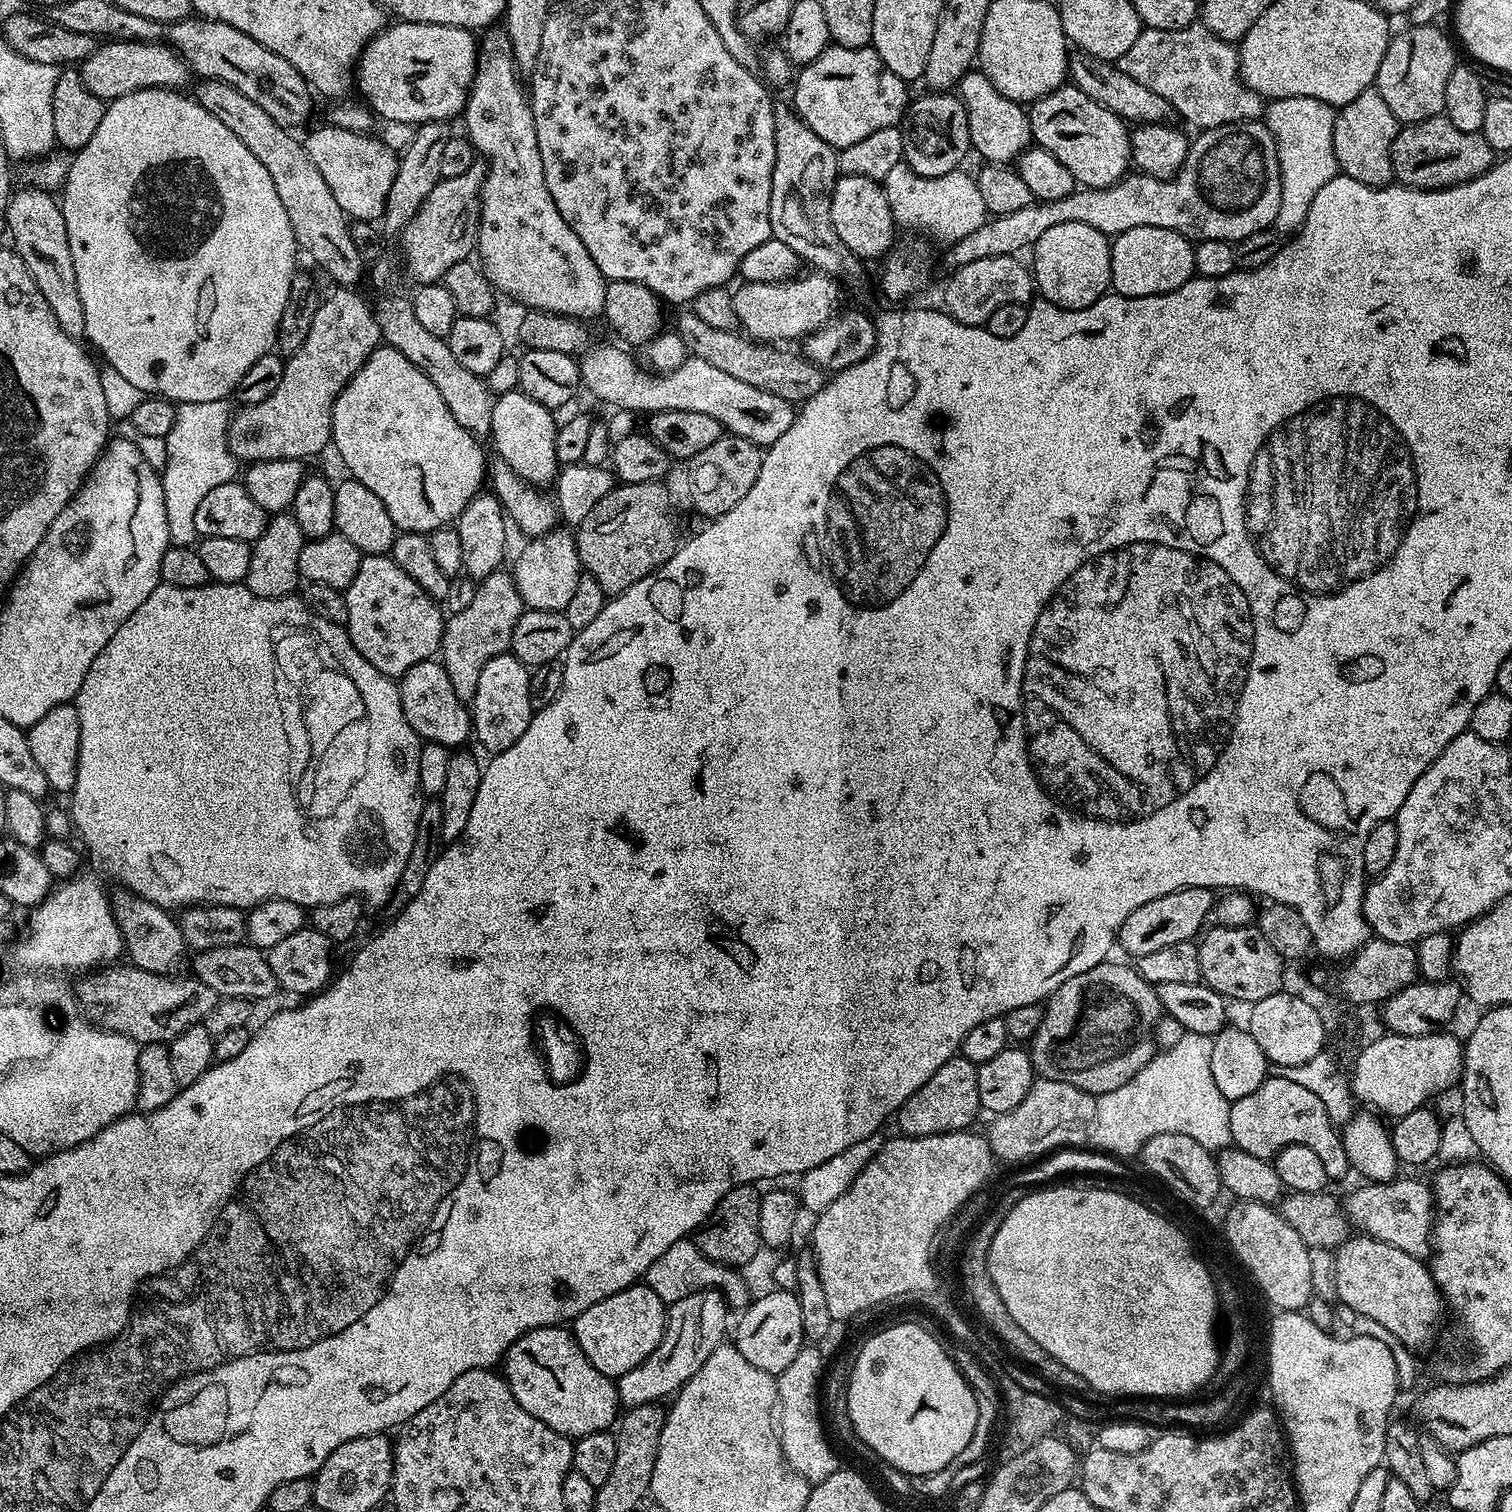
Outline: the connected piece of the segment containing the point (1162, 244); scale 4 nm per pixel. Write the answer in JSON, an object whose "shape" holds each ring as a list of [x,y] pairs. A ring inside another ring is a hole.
{"shape":[[[1134,226],[1134,230],[1126,230],[1115,237],[1111,246],[1110,288],[1117,296],[1146,298],[1154,294],[1166,294],[1193,279],[1196,270],[1193,241],[1174,230],[1166,230],[1162,226]]]}

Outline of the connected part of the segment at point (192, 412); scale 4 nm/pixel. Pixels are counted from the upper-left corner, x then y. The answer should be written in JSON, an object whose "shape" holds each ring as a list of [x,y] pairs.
{"shape":[[[228,400],[214,402],[190,402],[177,407],[174,426],[170,426],[166,442],[166,466],[160,472],[162,494],[166,506],[168,538],[172,544],[191,545],[197,539],[194,530],[194,510],[198,502],[223,484],[237,479],[238,461],[228,448]]]}

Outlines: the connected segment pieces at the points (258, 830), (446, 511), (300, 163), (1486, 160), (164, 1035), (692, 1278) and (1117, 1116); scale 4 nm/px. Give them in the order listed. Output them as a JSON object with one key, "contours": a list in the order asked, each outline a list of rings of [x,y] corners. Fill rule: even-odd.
{"contours":[[[[161,582],[152,591],[150,598],[146,598],[146,602],[142,602],[142,606],[138,606],[138,610],[134,610],[134,614],[130,614],[130,618],[126,618],[126,622],[122,622],[122,626],[118,626],[114,638],[110,638],[110,642],[106,642],[106,646],[102,646],[102,654],[98,654],[98,658],[94,658],[94,662],[90,662],[90,670],[86,670],[86,678],[82,678],[82,686],[78,690],[74,703],[78,710],[80,749],[78,750],[76,781],[70,793],[70,799],[72,799],[72,806],[70,805],[72,827],[75,835],[77,837],[80,835],[81,842],[88,847],[89,858],[102,871],[109,872],[114,879],[120,880],[116,882],[130,889],[134,894],[146,898],[159,908],[169,910],[183,910],[189,906],[203,906],[205,904],[217,904],[218,906],[251,910],[256,905],[267,900],[294,902],[305,910],[311,910],[320,904],[333,904],[339,900],[345,900],[348,896],[362,898],[363,903],[368,906],[371,906],[371,904],[384,906],[388,902],[396,883],[402,877],[402,870],[405,869],[407,858],[410,857],[410,850],[414,847],[415,830],[418,829],[420,806],[422,803],[422,793],[420,791],[420,783],[418,782],[418,754],[420,753],[422,741],[410,726],[410,722],[406,722],[406,714],[402,714],[400,690],[397,681],[393,677],[374,670],[374,666],[370,666],[370,662],[366,662],[366,658],[362,658],[362,654],[358,654],[358,650],[354,650],[354,646],[348,637],[348,629],[344,624],[335,624],[326,618],[320,617],[304,603],[303,599],[293,599],[292,596],[259,596],[250,591],[248,585],[243,582],[239,584],[209,582],[202,586],[194,586],[193,588],[170,586]],[[366,716],[372,716],[372,760],[368,760],[368,776],[364,776],[364,784],[360,784],[360,788],[356,788],[356,792],[352,792],[352,800],[348,800],[348,808],[344,808],[344,816],[340,816],[340,824],[336,824],[336,828],[328,828],[328,844],[316,844],[316,840],[312,840],[312,844],[308,844],[308,836],[304,836],[304,824],[300,824],[300,816],[296,816],[296,808],[292,808],[291,804],[294,780],[298,784],[298,778],[304,776],[306,762],[310,762],[310,756],[324,758],[324,754],[332,748],[332,742],[334,742],[334,738],[338,736],[338,732],[342,730],[344,724],[360,724],[362,720],[366,720]]],[[[387,346],[375,348],[370,354],[370,358],[366,358],[363,366],[348,379],[348,385],[338,394],[332,407],[332,444],[334,449],[336,448],[337,454],[344,459],[345,466],[348,467],[347,475],[353,480],[362,482],[362,486],[367,486],[376,495],[378,502],[382,502],[382,506],[386,506],[386,514],[390,514],[394,526],[400,532],[430,534],[439,528],[449,527],[460,519],[462,510],[466,510],[468,503],[486,484],[486,460],[484,464],[484,452],[480,449],[481,441],[470,435],[462,426],[458,426],[458,422],[454,418],[454,414],[450,414],[446,402],[442,402],[442,394],[438,394],[434,382],[430,382],[430,378],[426,378],[426,374],[422,374],[422,370],[418,370],[418,366],[414,366],[414,362],[410,362],[410,358],[405,358],[403,354],[398,354],[398,350]]],[[[204,78],[199,83],[194,91],[196,101],[210,110],[218,122],[223,122],[250,149],[250,154],[266,166],[270,178],[274,178],[278,198],[286,209],[286,218],[290,218],[290,230],[294,230],[297,249],[303,255],[305,252],[333,280],[333,285],[359,285],[366,261],[358,254],[350,238],[349,217],[345,216],[342,206],[338,206],[334,194],[330,194],[330,186],[326,186],[322,174],[318,174],[318,166],[310,162],[310,154],[306,154],[303,143],[295,140],[289,129],[278,126],[262,106],[234,90],[234,86],[215,78]]],[[[1441,114],[1401,127],[1392,147],[1392,174],[1406,188],[1449,188],[1486,174],[1498,154],[1479,132],[1458,130]]],[[[116,962],[111,966],[100,966],[87,974],[81,975],[80,981],[74,988],[74,996],[80,999],[83,1015],[91,1023],[101,1027],[105,1032],[122,1034],[130,1038],[135,1044],[141,1046],[146,1044],[167,1045],[175,1036],[182,1034],[182,1030],[190,1030],[190,1026],[199,1024],[210,1014],[217,1002],[217,994],[206,986],[206,982],[195,978],[180,980],[176,976],[163,976],[154,974],[150,970],[142,970],[131,962]]],[[[685,1238],[674,1242],[674,1246],[670,1246],[670,1250],[662,1254],[662,1258],[655,1260],[644,1273],[642,1280],[650,1290],[654,1290],[654,1294],[658,1294],[658,1298],[662,1298],[666,1306],[682,1298],[690,1298],[690,1294],[710,1292],[715,1289],[724,1297],[729,1309],[743,1310],[752,1303],[754,1292],[748,1289],[747,1282],[736,1272],[739,1271],[735,1267],[715,1264],[713,1260],[706,1258],[706,1254],[702,1254],[702,1250],[698,1250],[695,1239]]],[[[1184,1032],[1177,1038],[1176,1044],[1168,1049],[1157,1051],[1152,1061],[1126,1086],[1118,1086],[1118,1090],[1103,1092],[1096,1097],[1096,1117],[1092,1127],[1091,1143],[1099,1151],[1111,1154],[1116,1158],[1124,1156],[1135,1157],[1144,1144],[1158,1134],[1186,1134],[1198,1142],[1198,1146],[1207,1148],[1209,1152],[1216,1154],[1232,1144],[1230,1134],[1230,1101],[1219,1092],[1217,1083],[1210,1072],[1210,1056],[1213,1037]]]]}

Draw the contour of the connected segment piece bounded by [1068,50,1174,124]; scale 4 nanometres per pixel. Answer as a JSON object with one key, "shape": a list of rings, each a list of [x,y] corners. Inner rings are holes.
{"shape":[[[1076,50],[1068,57],[1068,75],[1071,83],[1077,88],[1083,90],[1093,100],[1097,100],[1103,108],[1118,114],[1126,122],[1155,124],[1173,119],[1172,104],[1166,102],[1166,98],[1154,94],[1154,90],[1146,90],[1142,82],[1134,82],[1134,78],[1130,78],[1130,74],[1123,72],[1115,63],[1099,60],[1090,54]]]}

